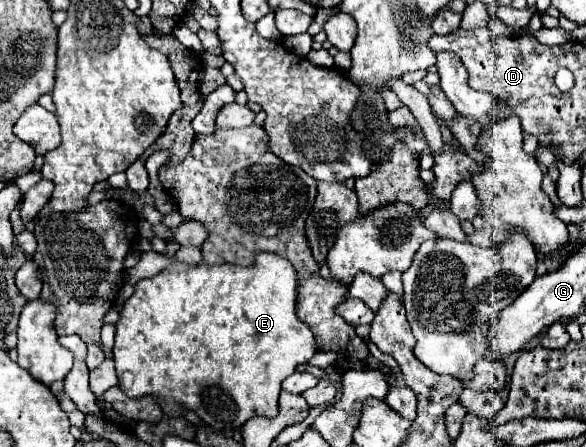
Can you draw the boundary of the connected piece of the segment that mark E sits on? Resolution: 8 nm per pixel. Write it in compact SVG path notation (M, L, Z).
M256 251L254 253L254 265L242 267L242 265L232 265L232 263L222 263L222 265L208 265L208 263L198 263L198 265L188 265L180 261L172 261L168 269L160 271L154 277L140 279L134 285L134 293L130 299L124 301L120 319L116 323L116 343L114 343L114 363L116 363L116 373L120 379L120 387L128 397L142 397L142 395L152 395L158 399L162 407L163 414L168 417L183 416L186 409L196 411L196 415L208 423L214 429L234 429L244 425L250 417L254 415L276 415L278 413L278 395L280 395L280 383L296 371L298 365L306 363L318 349L316 349L316 339L310 327L298 319L296 315L296 301L298 301L298 273L292 267L292 263L278 255L278 253L266 253L266 251Z

